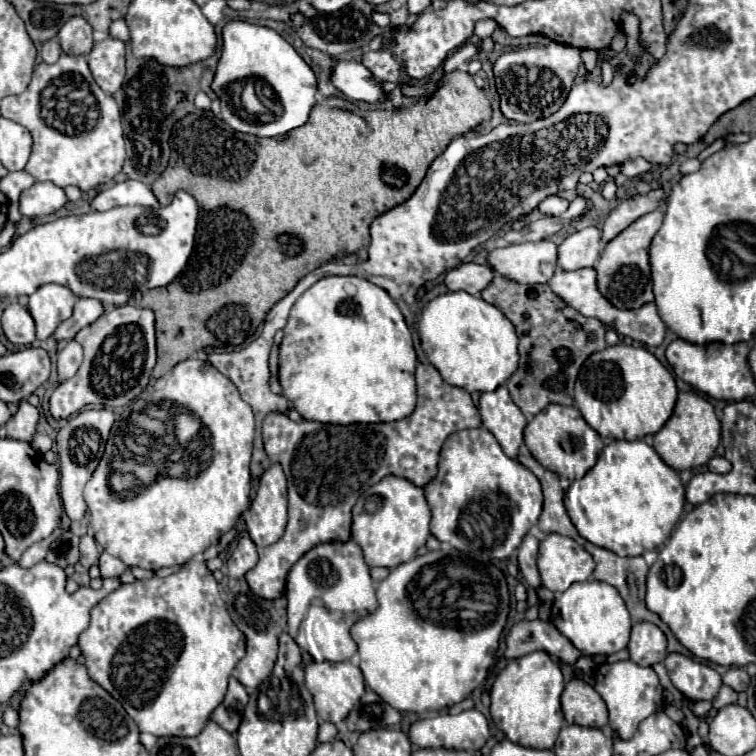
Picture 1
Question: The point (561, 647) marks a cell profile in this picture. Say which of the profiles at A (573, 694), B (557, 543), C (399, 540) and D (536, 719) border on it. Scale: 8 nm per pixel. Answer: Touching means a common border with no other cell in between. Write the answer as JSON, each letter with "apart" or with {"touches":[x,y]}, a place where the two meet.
{"A":"apart","B":"apart","C":"apart","D":{"touches":[530,653]}}

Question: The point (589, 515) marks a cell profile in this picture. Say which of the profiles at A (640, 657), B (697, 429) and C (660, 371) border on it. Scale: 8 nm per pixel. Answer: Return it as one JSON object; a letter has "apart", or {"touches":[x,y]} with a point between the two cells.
{"A":"apart","B":{"touches":[662,459]},"C":{"touches":[626,439]}}

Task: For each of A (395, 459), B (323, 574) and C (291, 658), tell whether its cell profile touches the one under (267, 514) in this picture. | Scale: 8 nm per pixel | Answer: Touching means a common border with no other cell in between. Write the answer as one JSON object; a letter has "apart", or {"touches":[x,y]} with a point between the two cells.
{"A":{"touches":[287,504]},"B":"apart","C":"apart"}

